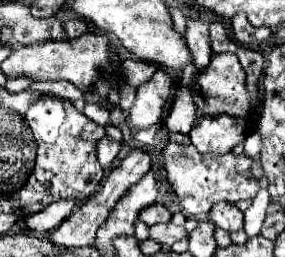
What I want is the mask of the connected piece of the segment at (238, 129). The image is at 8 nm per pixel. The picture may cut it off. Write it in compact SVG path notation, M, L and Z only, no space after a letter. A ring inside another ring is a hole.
M206 115L188 133L192 145L202 153L230 153L246 137L246 121L232 115Z

